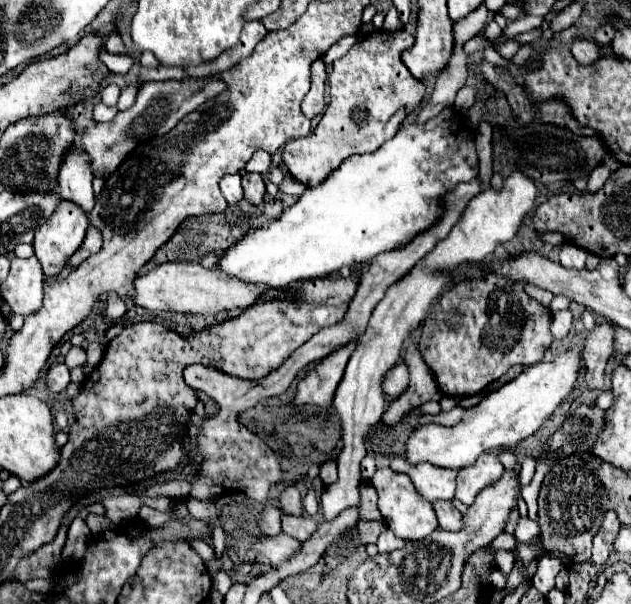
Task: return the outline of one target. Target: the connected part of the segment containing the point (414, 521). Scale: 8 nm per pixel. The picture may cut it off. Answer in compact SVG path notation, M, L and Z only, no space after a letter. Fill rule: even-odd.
M385 467L385 469L377 469L375 475L371 477L371 481L379 493L377 505L379 505L379 511L383 515L383 521L397 537L401 537L405 541L419 541L419 539L431 535L439 527L431 503L425 501L417 493L413 481L409 481L409 477L405 473L395 473L389 467Z

